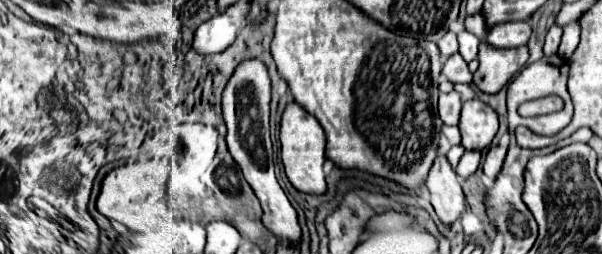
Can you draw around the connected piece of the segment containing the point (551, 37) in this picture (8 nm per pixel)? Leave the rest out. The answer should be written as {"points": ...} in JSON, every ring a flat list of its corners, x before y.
{"points":[[552,26,546,34,546,42,544,42,544,56,554,56,560,44,560,36,562,36,562,28,560,26]]}

